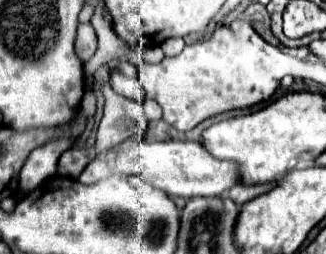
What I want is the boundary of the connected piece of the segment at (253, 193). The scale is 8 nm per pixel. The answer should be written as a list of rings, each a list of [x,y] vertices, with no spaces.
[[[238,183],[238,185],[234,185],[234,187],[228,191],[228,197],[230,197],[234,203],[244,205],[246,201],[250,201],[250,199],[254,199],[254,197],[258,197],[258,195],[262,195],[262,193],[266,193],[266,191],[270,191],[270,189],[272,189],[270,183],[262,183],[262,185]]]

